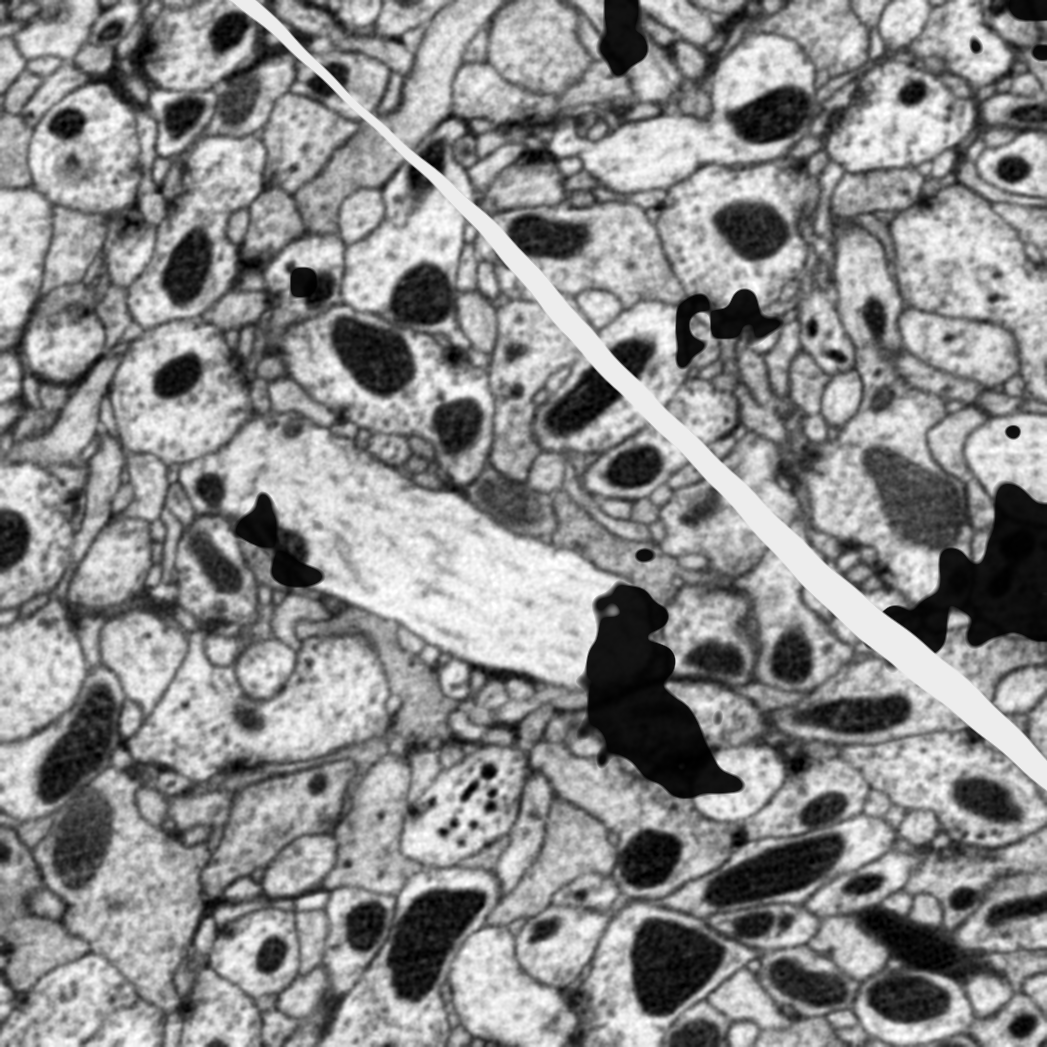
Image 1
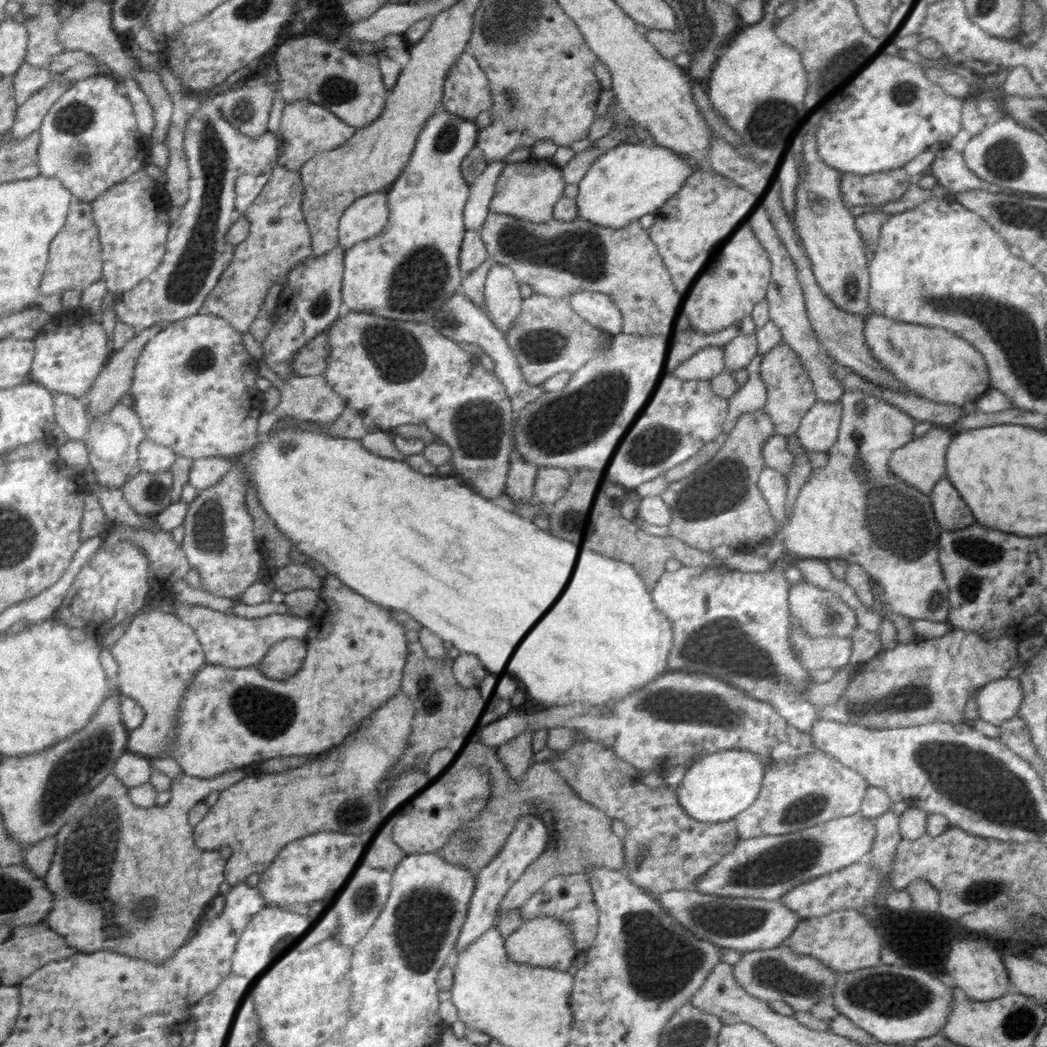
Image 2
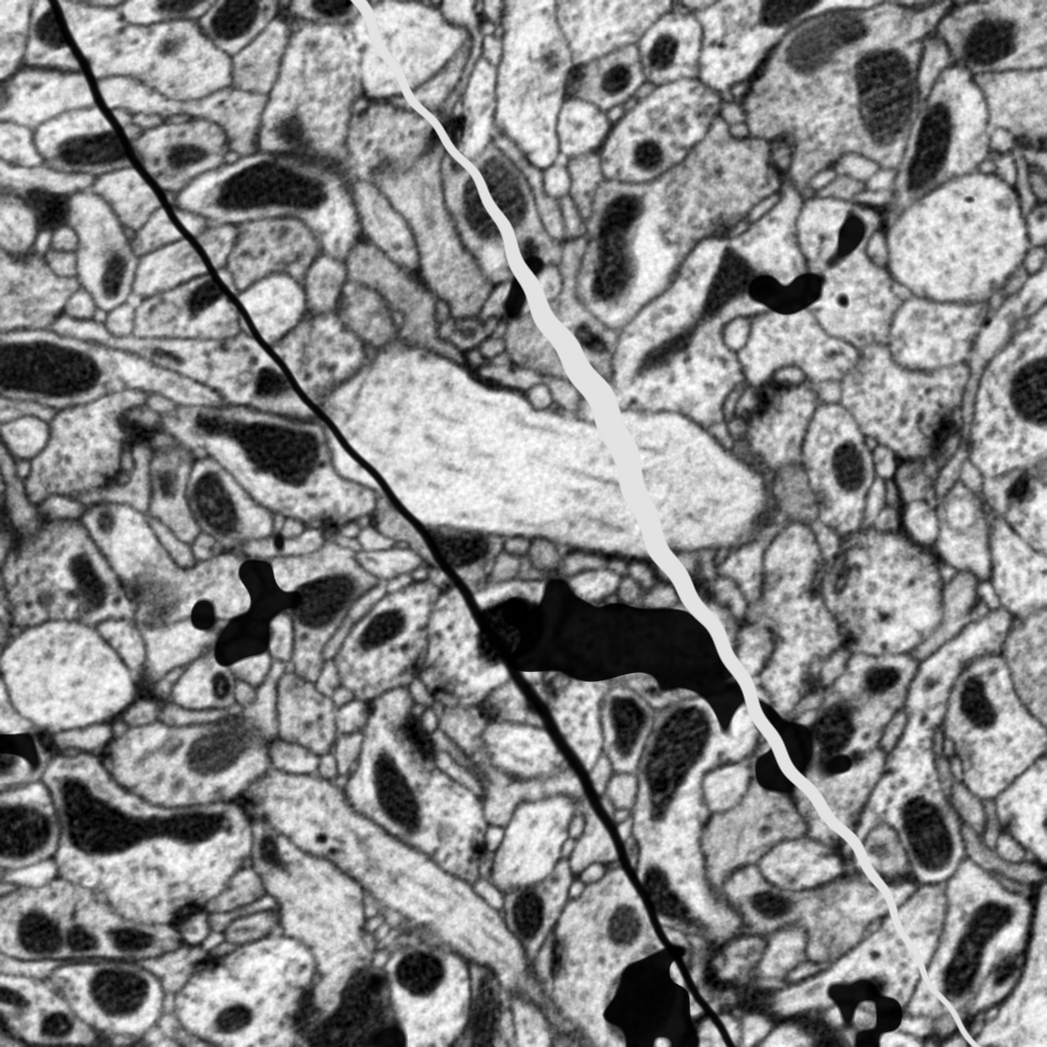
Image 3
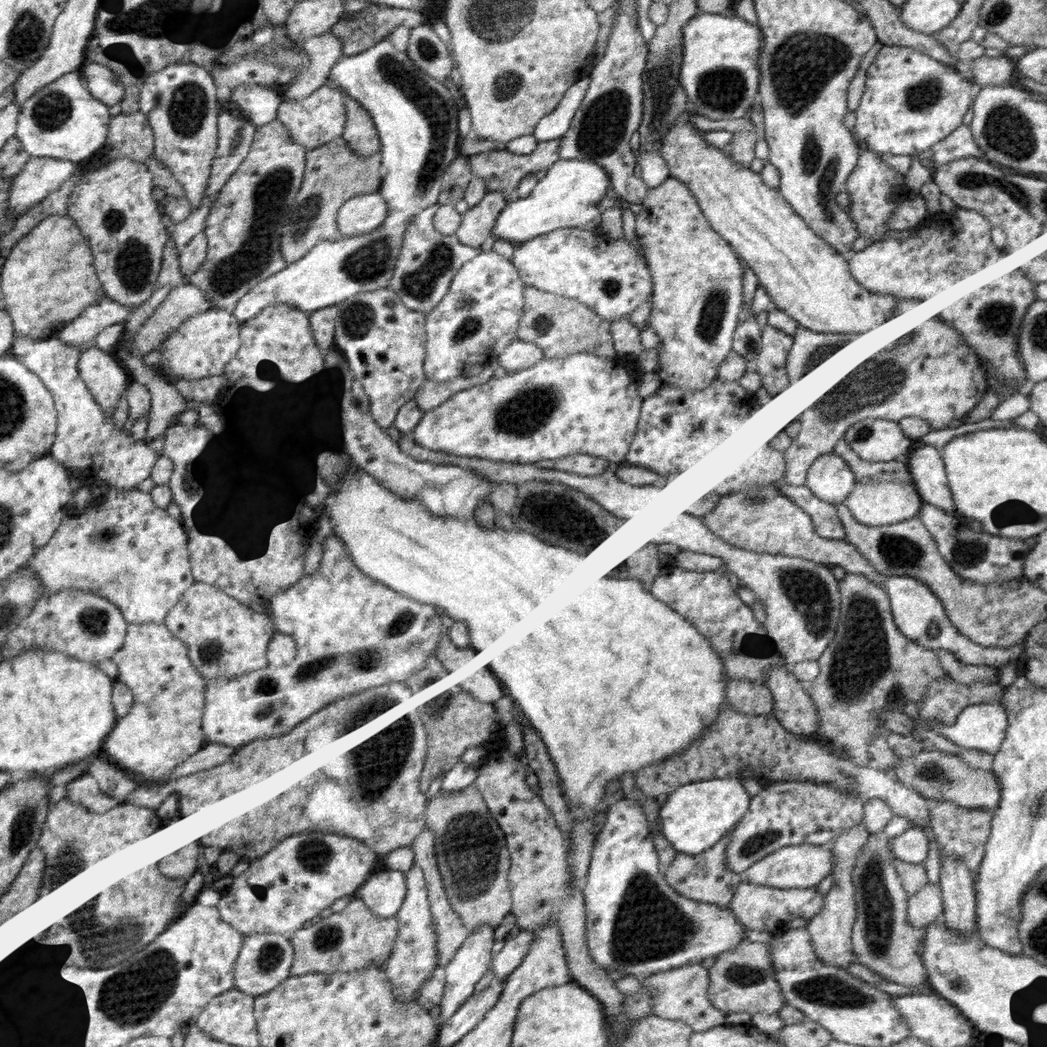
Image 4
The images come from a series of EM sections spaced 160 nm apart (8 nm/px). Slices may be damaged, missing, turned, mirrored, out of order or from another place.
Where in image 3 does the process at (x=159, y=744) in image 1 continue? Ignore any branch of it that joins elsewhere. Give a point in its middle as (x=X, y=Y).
(x=672, y=356)

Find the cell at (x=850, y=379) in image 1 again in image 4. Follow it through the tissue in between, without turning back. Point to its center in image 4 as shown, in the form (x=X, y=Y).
(x=830, y=478)

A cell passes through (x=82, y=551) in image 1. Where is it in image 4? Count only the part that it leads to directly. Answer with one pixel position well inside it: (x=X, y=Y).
(x=109, y=381)

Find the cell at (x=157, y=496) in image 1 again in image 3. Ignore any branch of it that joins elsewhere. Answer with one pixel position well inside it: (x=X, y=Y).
(x=919, y=521)

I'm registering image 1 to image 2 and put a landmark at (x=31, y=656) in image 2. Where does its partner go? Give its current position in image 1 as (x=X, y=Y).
(x=20, y=660)

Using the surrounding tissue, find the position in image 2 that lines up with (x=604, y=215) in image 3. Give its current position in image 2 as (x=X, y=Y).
(x=382, y=806)

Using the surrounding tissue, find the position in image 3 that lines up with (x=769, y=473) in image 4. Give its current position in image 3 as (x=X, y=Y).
(x=306, y=632)

